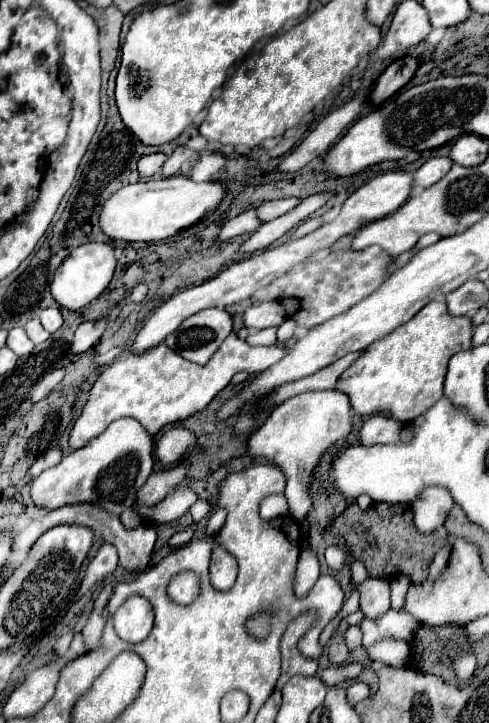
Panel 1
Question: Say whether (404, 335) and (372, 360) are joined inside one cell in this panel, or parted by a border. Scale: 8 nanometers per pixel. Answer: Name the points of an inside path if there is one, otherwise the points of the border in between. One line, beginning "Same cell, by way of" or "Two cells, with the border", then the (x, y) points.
Same cell, by way of (382, 349)

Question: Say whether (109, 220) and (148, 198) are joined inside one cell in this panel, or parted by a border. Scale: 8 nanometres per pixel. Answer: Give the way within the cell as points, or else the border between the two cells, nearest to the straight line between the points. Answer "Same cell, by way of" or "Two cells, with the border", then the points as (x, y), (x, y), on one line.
Same cell, by way of (128, 211)

